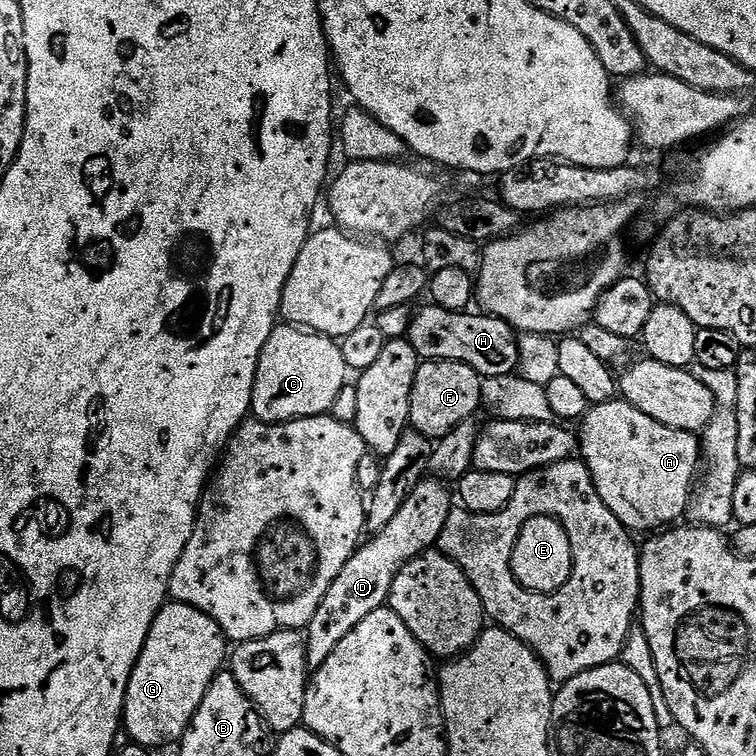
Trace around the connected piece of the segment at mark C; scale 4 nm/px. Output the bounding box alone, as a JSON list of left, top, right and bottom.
[251,323,350,424]

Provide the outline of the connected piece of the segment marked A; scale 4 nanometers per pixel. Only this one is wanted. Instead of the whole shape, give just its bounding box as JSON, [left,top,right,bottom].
[578,398,702,534]

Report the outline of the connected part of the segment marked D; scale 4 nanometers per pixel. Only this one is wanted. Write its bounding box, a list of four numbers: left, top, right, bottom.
[304,478,454,669]

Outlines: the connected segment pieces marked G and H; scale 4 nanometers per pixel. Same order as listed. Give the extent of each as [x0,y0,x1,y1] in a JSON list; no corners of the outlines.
[[123,603,226,750],[407,306,518,378]]

